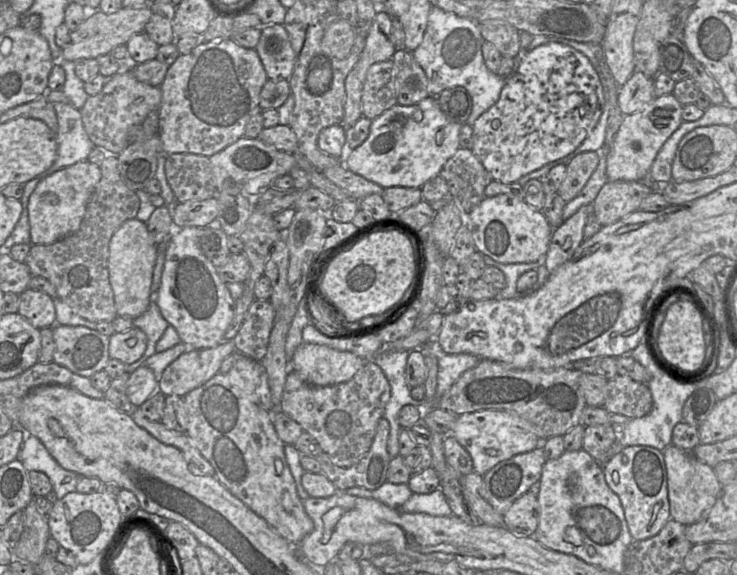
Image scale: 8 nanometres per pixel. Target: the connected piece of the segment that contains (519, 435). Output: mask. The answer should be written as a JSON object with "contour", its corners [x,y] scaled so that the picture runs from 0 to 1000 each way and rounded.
{"contour":[[[653,713],[621,723],[609,757],[615,757],[636,788],[642,803],[642,819],[653,828],[657,828],[674,807],[703,790],[719,786],[737,769],[726,753],[726,744],[719,734],[700,718],[673,713]]]}

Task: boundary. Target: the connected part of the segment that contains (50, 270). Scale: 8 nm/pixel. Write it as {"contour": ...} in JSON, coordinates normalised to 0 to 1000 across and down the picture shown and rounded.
{"contour":[[[145,268],[136,285],[137,311],[122,343],[109,397],[102,405],[71,424],[43,426],[34,452],[42,477],[56,480],[71,492],[79,518],[90,527],[102,546],[129,562],[152,560],[160,548],[148,487],[148,424],[153,407],[170,384],[185,379],[190,362],[190,348],[185,334],[170,320],[161,301],[159,270]]]}

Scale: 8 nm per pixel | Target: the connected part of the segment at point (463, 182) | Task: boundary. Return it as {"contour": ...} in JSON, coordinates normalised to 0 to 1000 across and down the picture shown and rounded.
{"contour":[[[624,256],[601,287],[596,306],[605,315],[611,344],[630,372],[658,344],[658,327],[669,313],[640,261]]]}

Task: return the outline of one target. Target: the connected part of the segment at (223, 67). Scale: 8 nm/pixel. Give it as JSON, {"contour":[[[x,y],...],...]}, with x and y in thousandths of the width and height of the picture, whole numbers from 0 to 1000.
{"contour":[[[315,68],[274,73],[254,94],[244,94],[229,115],[217,153],[216,238],[220,264],[263,266],[285,273],[332,237],[334,217],[351,186],[353,160],[364,141],[362,127],[346,85],[324,80]]]}

